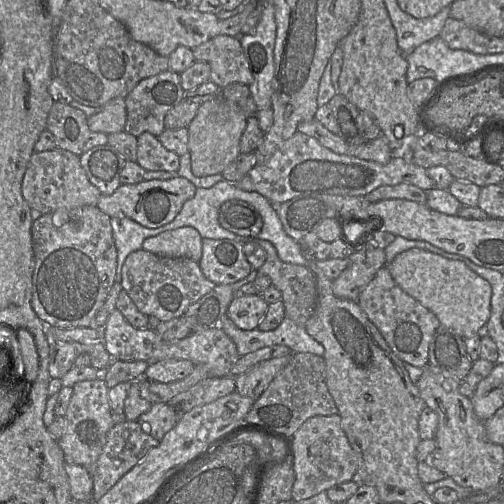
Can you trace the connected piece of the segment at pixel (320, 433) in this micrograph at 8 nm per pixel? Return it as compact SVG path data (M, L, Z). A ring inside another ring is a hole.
M339 414L313 416L306 420L292 437L295 473L292 500L295 502L313 497L355 477L358 457L342 429Z

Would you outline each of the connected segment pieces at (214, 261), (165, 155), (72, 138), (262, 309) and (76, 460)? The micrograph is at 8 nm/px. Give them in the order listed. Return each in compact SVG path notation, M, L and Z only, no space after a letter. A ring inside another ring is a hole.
M202 239L202 255L198 264L204 276L216 285L232 285L257 272L244 255L243 243L231 239Z
M144 132L137 137L136 162L146 171L177 172L180 156L166 149L158 137Z
M54 101L47 118L46 129L55 136L59 148L80 156L108 142L109 134L91 131L87 118L82 110Z
M237 294L229 305L227 315L239 329L253 330L265 316L268 305L260 294Z
M103 377L77 382L73 386L73 393L64 416L65 432L58 440L64 453L65 462L83 466L91 476L106 443L107 433L116 423L109 402L108 391L109 388Z

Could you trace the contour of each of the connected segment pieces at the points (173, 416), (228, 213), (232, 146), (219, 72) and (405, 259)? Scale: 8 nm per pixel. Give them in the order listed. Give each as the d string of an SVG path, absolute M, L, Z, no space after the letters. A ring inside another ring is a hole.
M154 403L146 413L137 419L137 422L145 433L155 440L161 441L174 428L179 417L179 412L168 403Z
M241 200L223 205L220 222L225 229L243 238L257 238L263 226L263 219L256 208Z
M219 95L200 104L196 116L188 125L188 153L191 170L197 177L221 174L240 153L240 140L247 124L247 116L232 102Z
M218 35L192 50L196 61L209 64L210 80L221 89L233 83L249 86L253 82L238 36Z
M411 248L399 253L385 266L398 286L434 313L441 325L463 338L484 332L491 313L492 288L486 279L465 263Z

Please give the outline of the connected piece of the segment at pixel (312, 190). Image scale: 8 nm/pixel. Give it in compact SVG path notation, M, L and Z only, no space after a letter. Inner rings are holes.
M296 131L270 158L259 162L236 184L240 189L258 192L272 204L281 204L299 196L348 195L366 196L383 185L408 183L422 190L435 188L435 182L425 168L394 155L387 164L337 154L321 145L315 138Z

